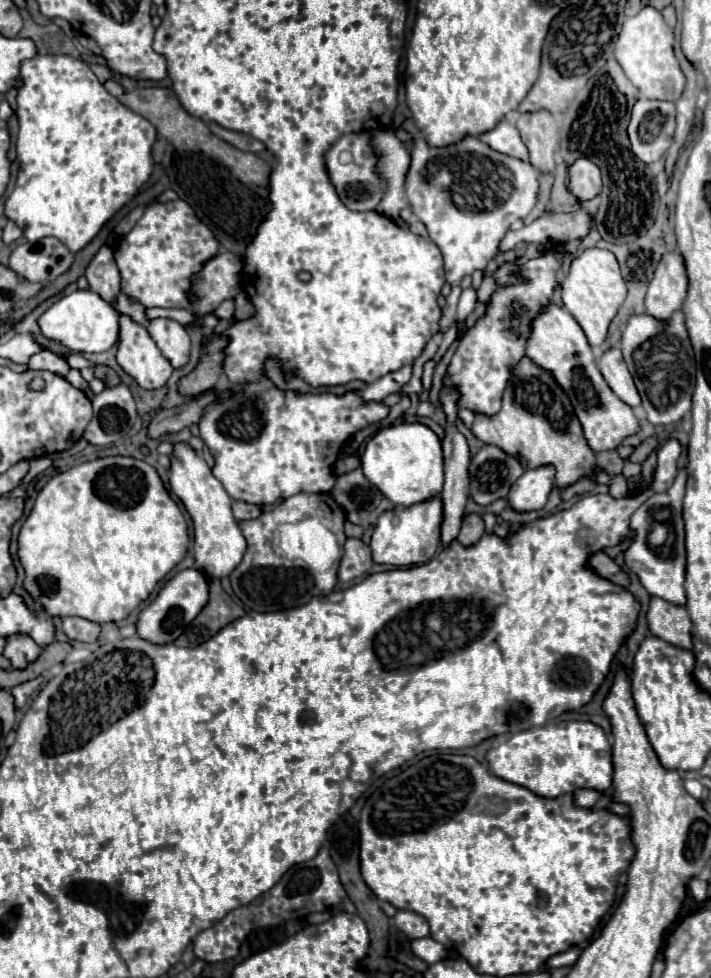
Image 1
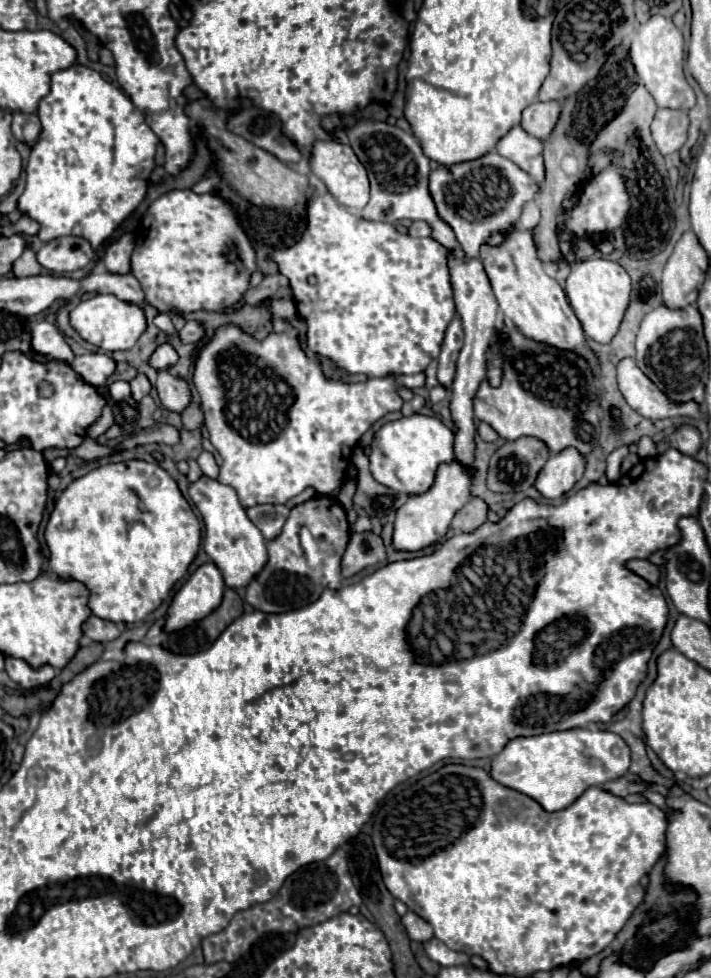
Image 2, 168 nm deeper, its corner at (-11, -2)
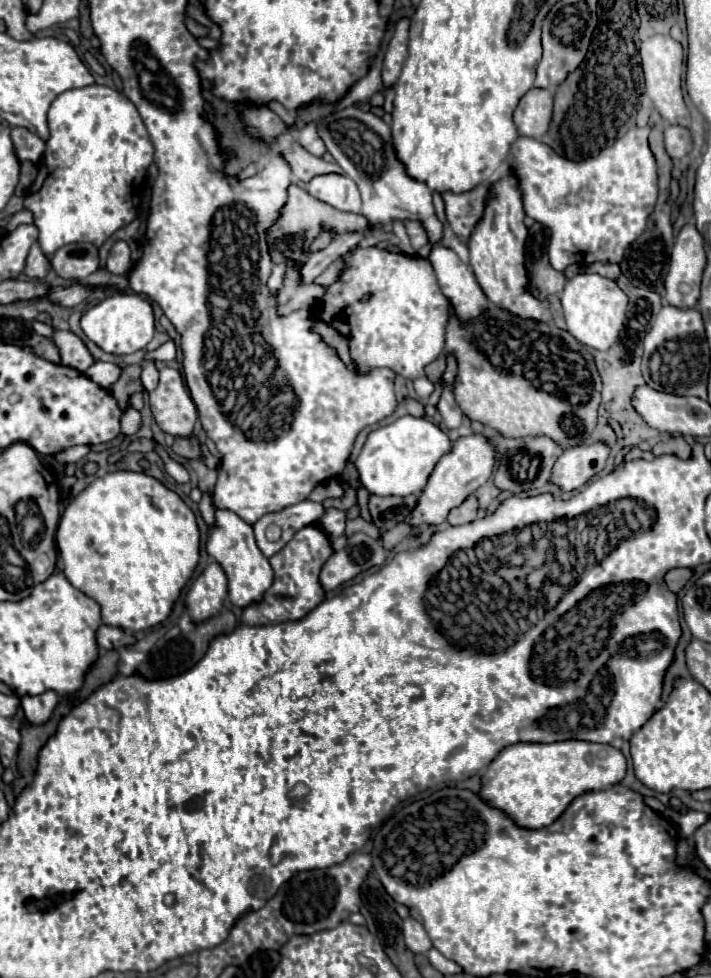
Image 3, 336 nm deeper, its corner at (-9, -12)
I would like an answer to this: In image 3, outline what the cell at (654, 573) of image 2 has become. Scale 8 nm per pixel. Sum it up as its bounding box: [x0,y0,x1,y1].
[665,569,693,591]

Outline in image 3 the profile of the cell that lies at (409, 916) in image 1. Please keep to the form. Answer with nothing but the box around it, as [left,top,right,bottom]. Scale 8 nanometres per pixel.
[403,917,431,953]

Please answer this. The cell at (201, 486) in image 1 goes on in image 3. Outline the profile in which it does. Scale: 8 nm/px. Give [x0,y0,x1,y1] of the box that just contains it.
[205,509,273,607]

